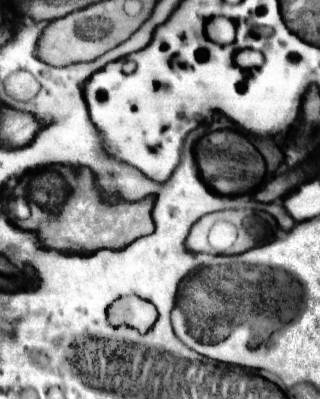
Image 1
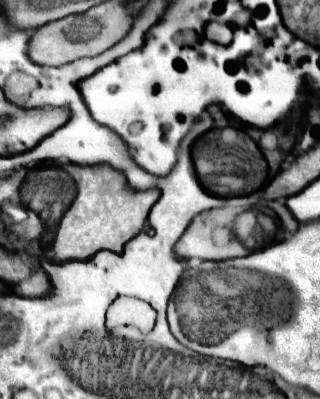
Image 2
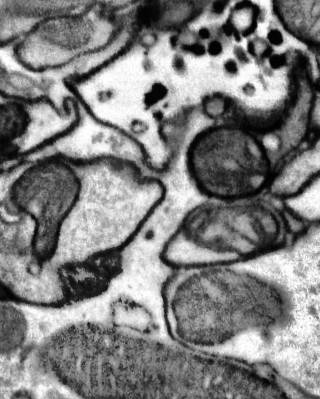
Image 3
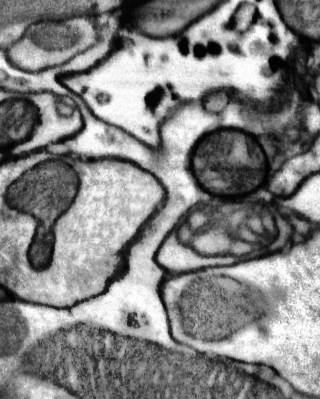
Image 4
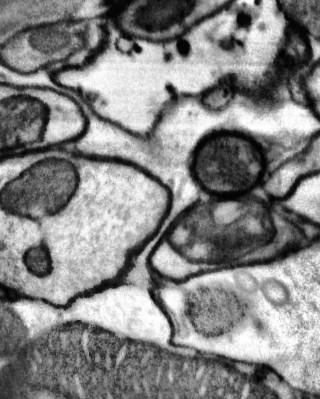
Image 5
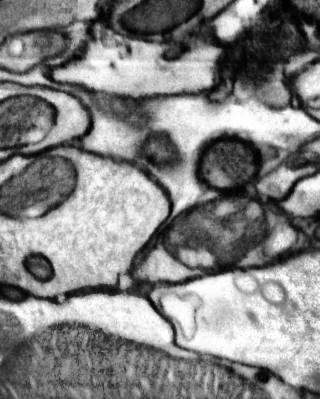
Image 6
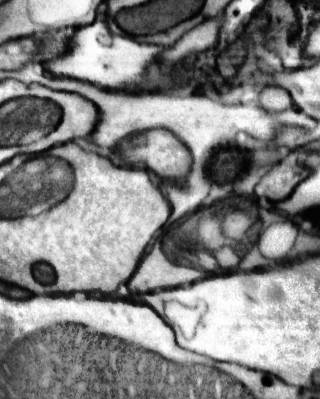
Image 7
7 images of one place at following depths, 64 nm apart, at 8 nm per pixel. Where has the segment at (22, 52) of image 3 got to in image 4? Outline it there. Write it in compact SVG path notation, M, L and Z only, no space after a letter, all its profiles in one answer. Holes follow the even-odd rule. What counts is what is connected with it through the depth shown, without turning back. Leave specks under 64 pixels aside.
M74 16L74 18L60 20L60 22L48 20L48 22L32 24L24 32L24 36L6 50L6 54L14 66L28 70L28 72L36 72L36 70L44 70L44 68L68 62L78 52L90 48L96 40L98 40L98 32L90 16Z

